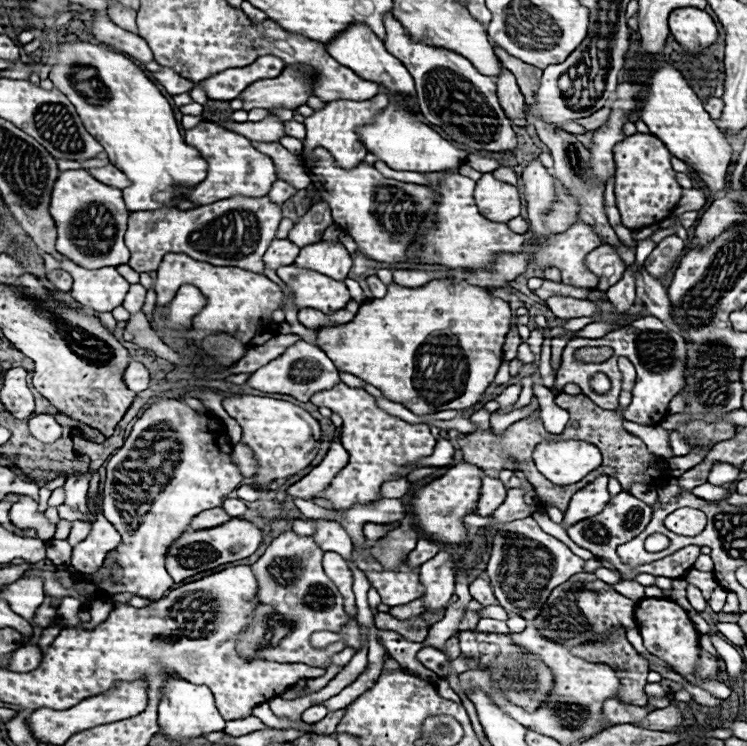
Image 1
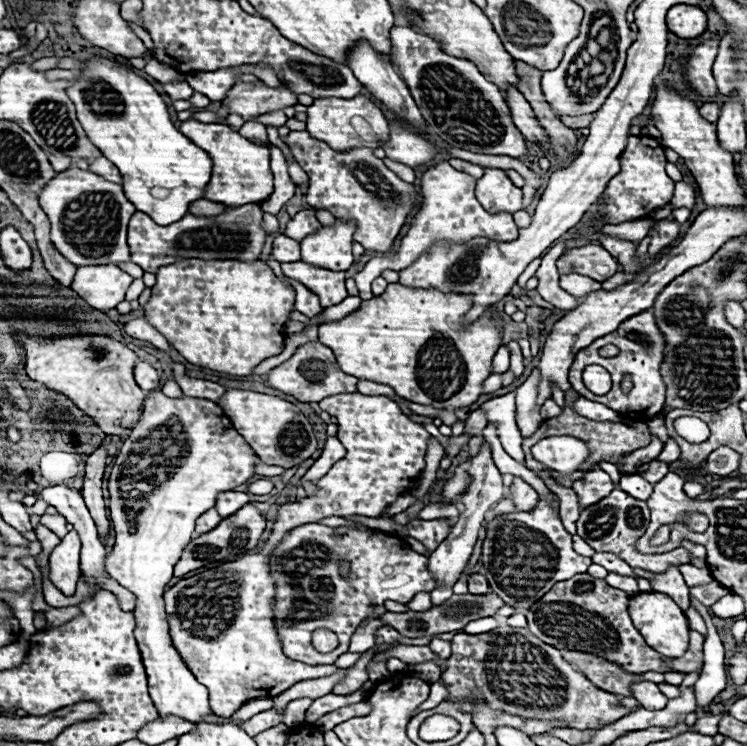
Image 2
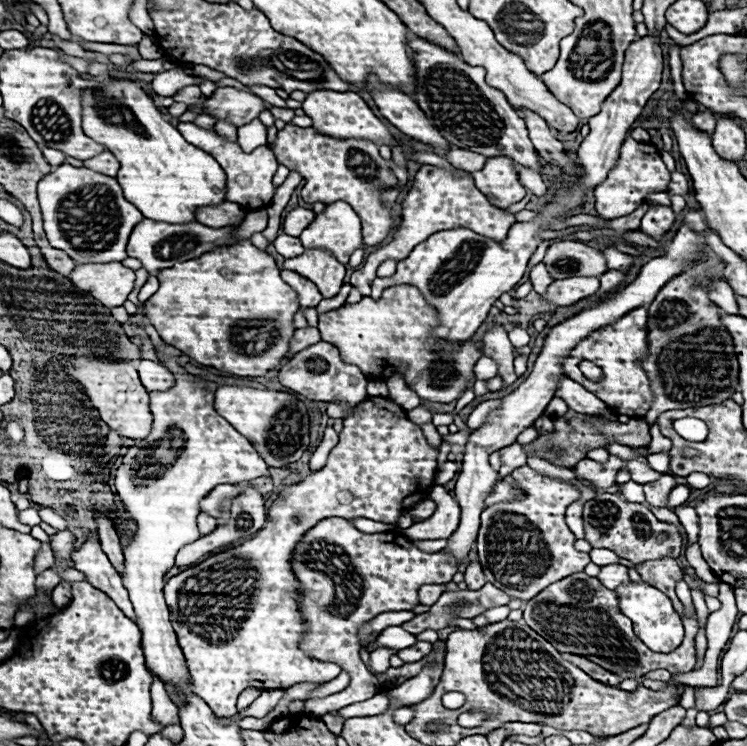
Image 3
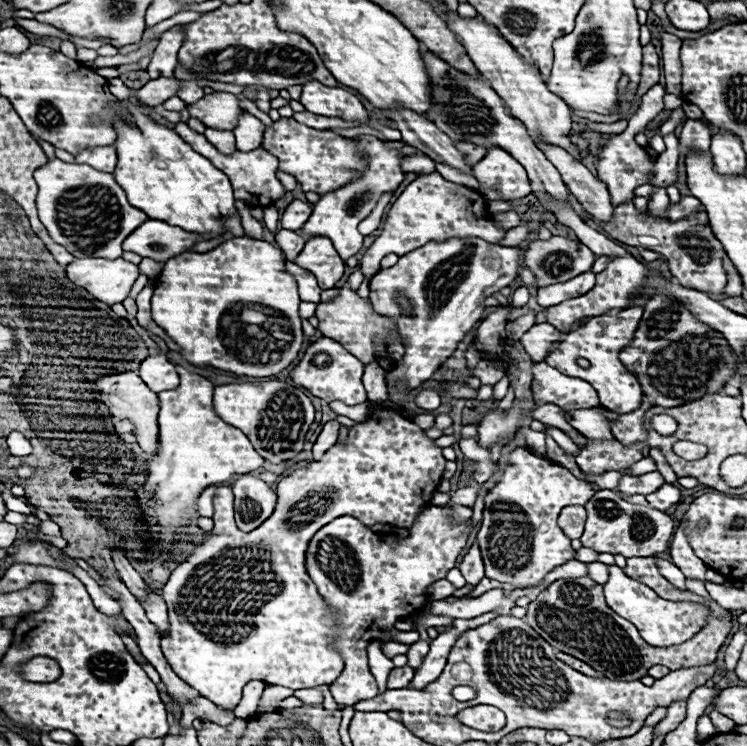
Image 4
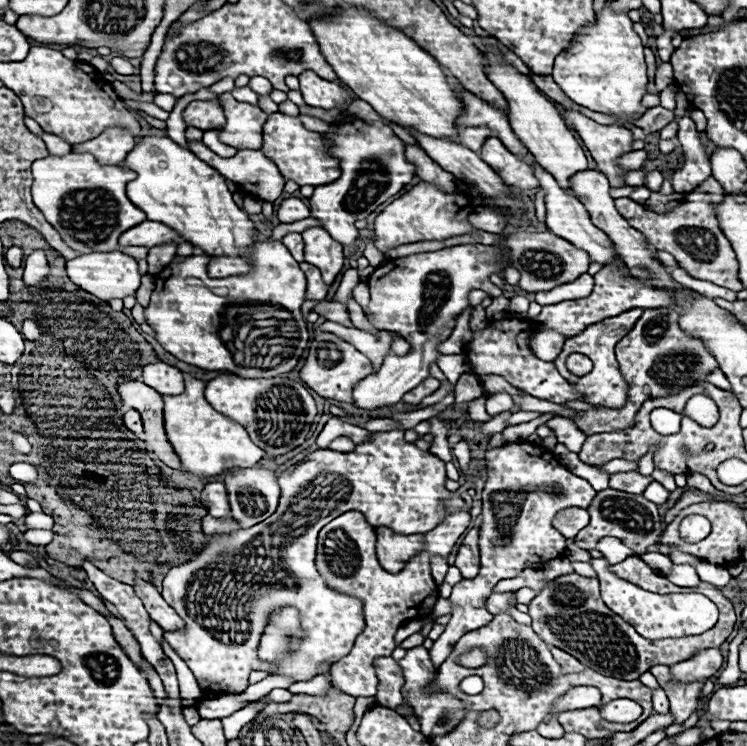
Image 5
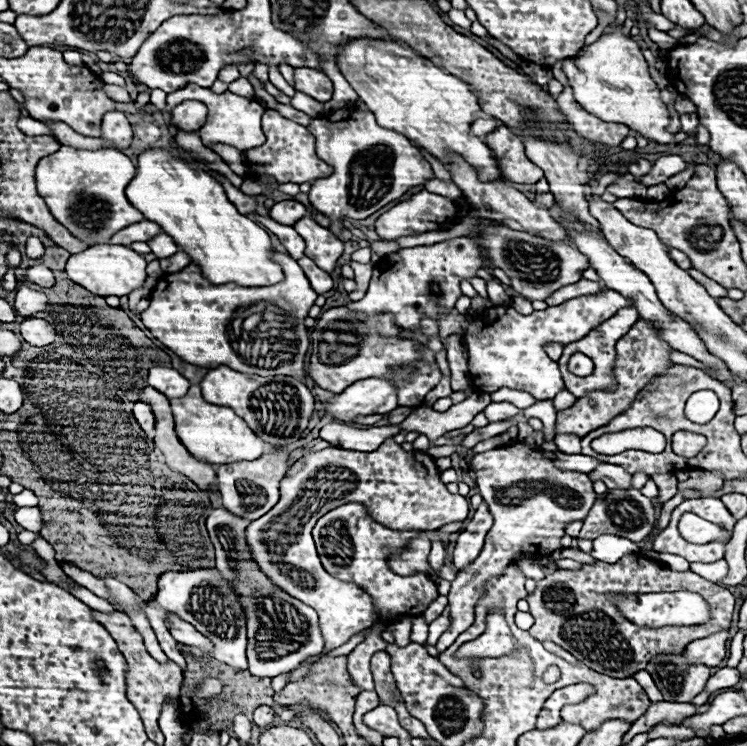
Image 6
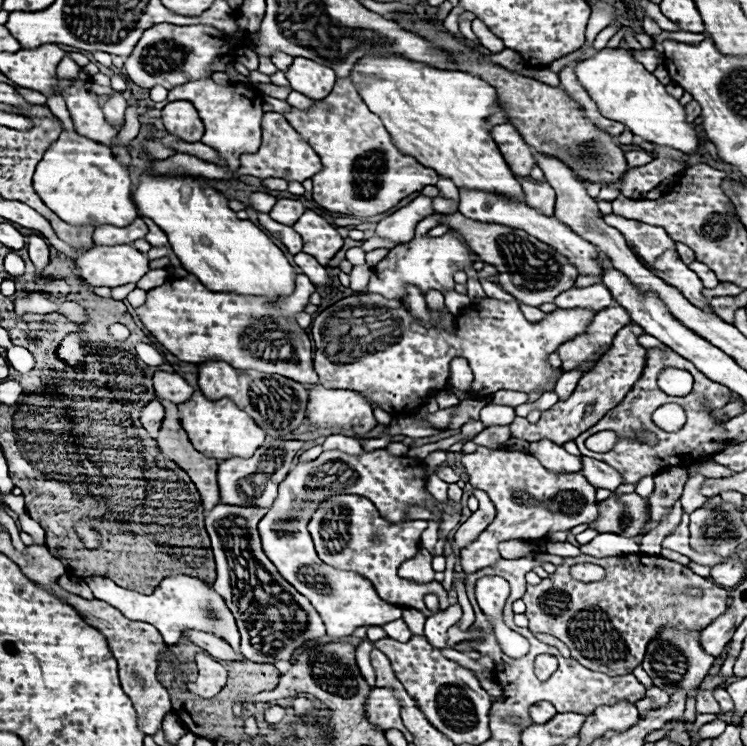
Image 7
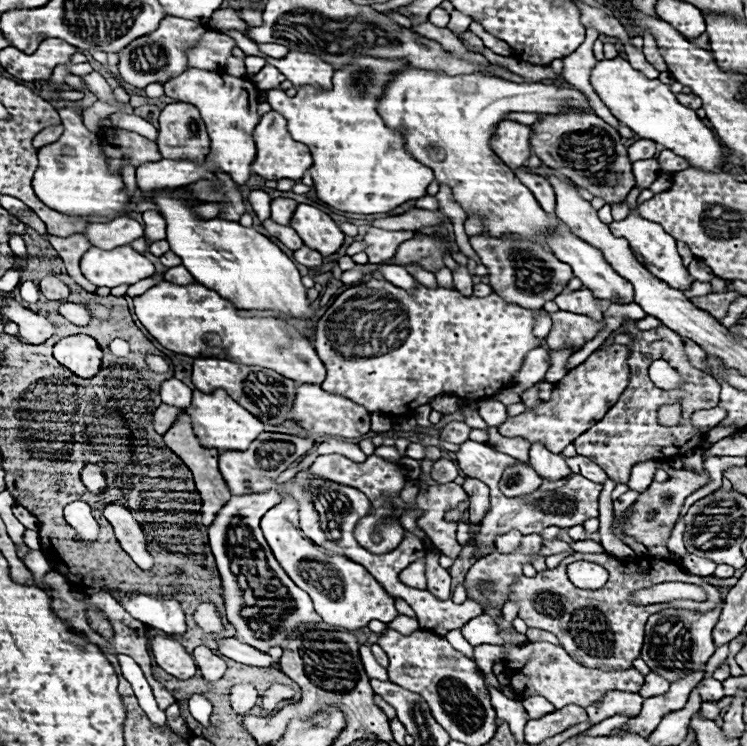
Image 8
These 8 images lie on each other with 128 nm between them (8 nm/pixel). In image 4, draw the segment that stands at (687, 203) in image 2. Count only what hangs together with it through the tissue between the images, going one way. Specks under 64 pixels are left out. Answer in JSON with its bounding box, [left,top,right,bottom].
[650,134,680,188]

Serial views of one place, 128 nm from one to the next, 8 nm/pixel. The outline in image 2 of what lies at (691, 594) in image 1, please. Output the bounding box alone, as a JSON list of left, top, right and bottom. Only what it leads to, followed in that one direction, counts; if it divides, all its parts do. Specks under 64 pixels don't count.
[690,595,728,706]

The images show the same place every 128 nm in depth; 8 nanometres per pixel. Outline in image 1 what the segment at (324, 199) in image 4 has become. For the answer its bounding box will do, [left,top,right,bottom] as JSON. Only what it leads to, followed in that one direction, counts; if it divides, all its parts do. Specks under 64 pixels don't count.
[294,242,352,282]

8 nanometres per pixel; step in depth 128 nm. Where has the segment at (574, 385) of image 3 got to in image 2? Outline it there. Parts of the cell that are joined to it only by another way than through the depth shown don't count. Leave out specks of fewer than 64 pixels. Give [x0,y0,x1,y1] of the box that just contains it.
[574,396,620,422]

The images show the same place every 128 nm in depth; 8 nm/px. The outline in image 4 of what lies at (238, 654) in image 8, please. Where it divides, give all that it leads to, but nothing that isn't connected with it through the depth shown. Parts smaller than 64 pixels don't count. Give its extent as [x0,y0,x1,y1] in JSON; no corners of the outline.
[112,550,146,598]

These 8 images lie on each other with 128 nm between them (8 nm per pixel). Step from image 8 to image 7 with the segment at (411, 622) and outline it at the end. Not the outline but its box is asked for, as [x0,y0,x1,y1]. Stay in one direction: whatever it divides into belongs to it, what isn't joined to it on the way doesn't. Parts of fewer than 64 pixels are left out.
[382,618,412,642]

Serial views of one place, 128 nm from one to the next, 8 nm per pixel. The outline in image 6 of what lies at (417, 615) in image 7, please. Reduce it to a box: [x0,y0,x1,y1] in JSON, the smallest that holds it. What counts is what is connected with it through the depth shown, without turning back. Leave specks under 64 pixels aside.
[410,616,428,644]

